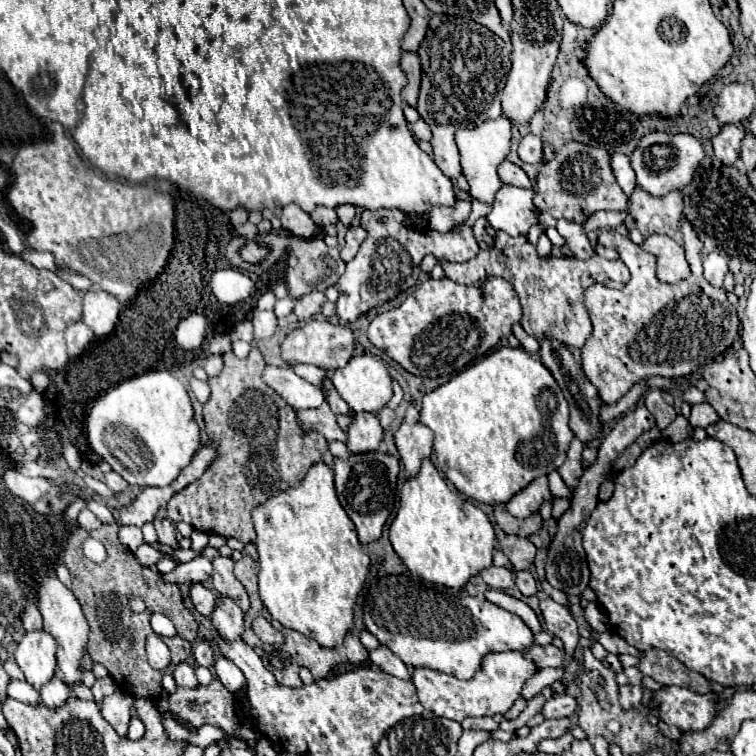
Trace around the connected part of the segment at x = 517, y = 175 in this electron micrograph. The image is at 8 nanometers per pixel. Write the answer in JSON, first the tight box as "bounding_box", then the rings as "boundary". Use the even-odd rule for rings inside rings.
{"bounding_box":[500,160,532,188],"boundary":[[[504,160],[500,164],[500,178],[504,184],[510,184],[510,186],[518,186],[518,188],[532,188],[532,182],[530,178],[526,176],[526,172],[522,168],[518,168],[516,164]]]}

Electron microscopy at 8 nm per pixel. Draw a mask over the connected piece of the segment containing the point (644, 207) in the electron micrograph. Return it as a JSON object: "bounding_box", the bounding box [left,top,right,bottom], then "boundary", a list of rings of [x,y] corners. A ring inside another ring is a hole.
{"bounding_box":[626,190,682,240],"boundary":[[[644,190],[632,192],[632,206],[626,218],[626,228],[640,230],[644,236],[666,234],[678,240],[680,216],[682,216],[682,194],[676,190],[664,198],[652,198]]]}

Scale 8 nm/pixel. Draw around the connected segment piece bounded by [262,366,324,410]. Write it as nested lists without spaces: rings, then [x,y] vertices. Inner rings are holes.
[[[266,366],[262,372],[262,380],[276,390],[294,410],[304,408],[318,408],[324,402],[324,396],[320,388],[312,386],[298,374],[294,374],[292,368],[280,368],[280,366]]]

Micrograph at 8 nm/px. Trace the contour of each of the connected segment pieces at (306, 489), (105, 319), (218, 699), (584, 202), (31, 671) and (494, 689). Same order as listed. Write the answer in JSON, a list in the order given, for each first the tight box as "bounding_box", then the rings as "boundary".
[{"bounding_box":[252,462,370,648],"boundary":[[[322,462],[314,464],[298,488],[280,492],[276,498],[270,498],[266,504],[252,510],[252,520],[258,536],[256,548],[260,564],[260,598],[272,618],[284,628],[314,638],[326,648],[340,646],[344,636],[352,630],[354,604],[370,572],[370,558],[356,538],[352,520],[336,498],[332,468]]]},{"bounding_box":[82,284,120,338],"boundary":[[[96,284],[94,290],[86,292],[82,322],[94,332],[96,338],[104,338],[114,330],[118,314],[120,314],[120,302],[116,302],[116,298],[112,298],[108,292],[98,288]]]},{"bounding_box":[168,678,238,738],"boundary":[[[214,678],[208,686],[198,686],[196,690],[178,688],[168,700],[170,700],[172,714],[182,718],[190,726],[200,728],[204,724],[210,724],[210,726],[224,730],[228,734],[228,738],[234,738],[234,730],[238,728],[238,720],[236,720],[236,714],[234,714],[234,696],[232,696],[232,692],[228,692],[224,688],[224,684],[218,678]]]},{"bounding_box":[534,142,628,224],"boundary":[[[580,142],[566,144],[556,152],[554,160],[542,166],[534,190],[534,206],[538,210],[550,212],[556,220],[566,218],[576,224],[584,224],[598,210],[624,210],[628,200],[610,170],[610,154],[604,148],[584,146]]]},{"bounding_box":[14,632,56,690],"boundary":[[[26,632],[14,658],[26,682],[40,690],[56,672],[56,642],[46,632]]]},{"bounding_box":[412,652,536,722],"boundary":[[[498,652],[498,654],[488,654],[488,658],[484,658],[482,662],[482,668],[468,682],[442,674],[438,670],[428,670],[428,668],[414,668],[412,682],[426,710],[434,712],[436,716],[462,722],[468,716],[504,714],[506,710],[510,710],[514,700],[520,696],[524,682],[532,678],[534,674],[536,674],[536,666],[532,666],[532,662],[528,662],[528,658],[524,658],[522,654]]]}]

